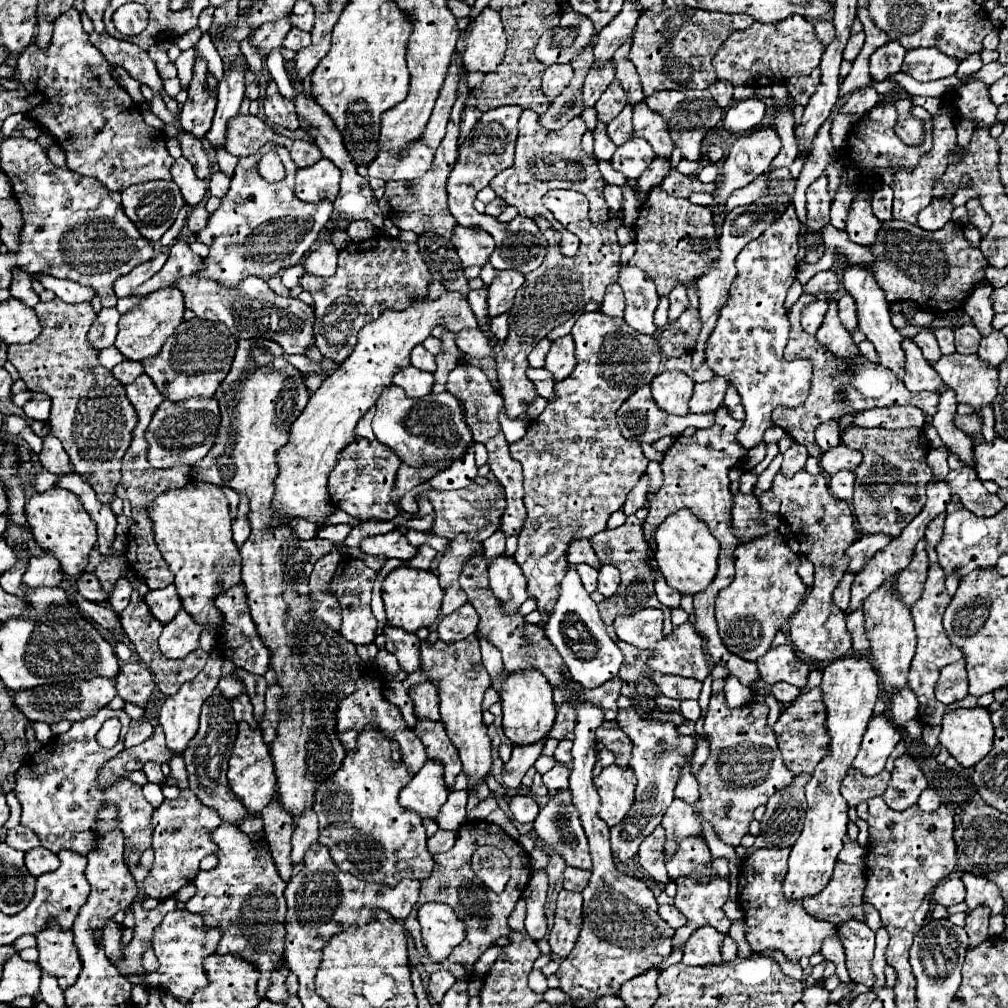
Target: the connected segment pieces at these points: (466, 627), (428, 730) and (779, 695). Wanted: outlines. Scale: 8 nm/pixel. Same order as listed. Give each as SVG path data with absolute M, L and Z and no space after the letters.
M465 604L439 622L437 634L443 642L459 642L475 632L477 622L479 622L479 616L477 616L475 608Z
M419 718L415 724L415 734L423 742L429 760L443 762L445 784L453 786L455 776L461 772L461 762L459 762L455 746L447 738L443 722L431 722L427 718Z
M777 682L777 684L773 684L771 692L773 692L773 696L775 696L781 704L789 704L789 702L793 702L795 696L799 694L799 688L795 688L795 686L787 684L787 682Z

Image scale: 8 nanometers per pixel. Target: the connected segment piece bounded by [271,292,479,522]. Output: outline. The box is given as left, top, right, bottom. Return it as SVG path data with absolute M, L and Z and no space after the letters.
M445 292L437 300L419 298L403 312L385 310L375 322L359 332L359 342L351 356L311 394L309 404L289 430L287 444L277 450L279 476L271 502L271 512L277 520L289 522L293 518L305 518L319 522L329 516L333 506L327 494L327 478L337 456L355 440L359 418L377 402L379 392L391 384L393 374L397 374L399 368L409 366L411 348L421 344L437 324L443 324L453 332L479 328L467 298L459 292Z

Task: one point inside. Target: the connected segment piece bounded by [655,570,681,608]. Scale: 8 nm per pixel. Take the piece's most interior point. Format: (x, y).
(671, 598)

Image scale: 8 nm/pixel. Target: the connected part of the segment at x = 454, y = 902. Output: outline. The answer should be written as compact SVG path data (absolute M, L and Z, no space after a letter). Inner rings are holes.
M471 820L471 822L467 822L467 824L463 824L459 828L457 842L455 842L453 848L449 852L435 854L433 858L435 858L435 870L427 880L421 882L421 894L419 894L419 900L413 906L411 914L405 920L405 930L409 930L411 938L415 940L419 958L421 958L427 972L435 972L435 970L443 968L443 970L449 970L457 980L467 982L471 978L471 970L473 970L475 962L479 960L479 956L487 948L491 948L499 938L511 934L511 928L507 926L507 918L515 910L515 904L521 898L521 894L523 894L523 890L525 890L525 886L529 882L529 876L531 876L531 868L527 866L529 854L501 826L487 824L485 820ZM479 844L491 844L495 848L501 848L501 850L505 850L507 858L511 860L511 878L507 882L505 892L501 892L501 894L495 894L495 892L487 890L487 886L479 882L479 878L473 874L473 870L469 866L471 854L473 854L473 850L479 848ZM425 902L445 902L447 906L451 906L455 910L455 914L459 914L461 922L465 922L465 930L467 930L465 940L459 946L455 946L451 956L441 964L433 964L427 958L425 948L421 944L421 928L419 928L419 922L417 922L417 910Z

